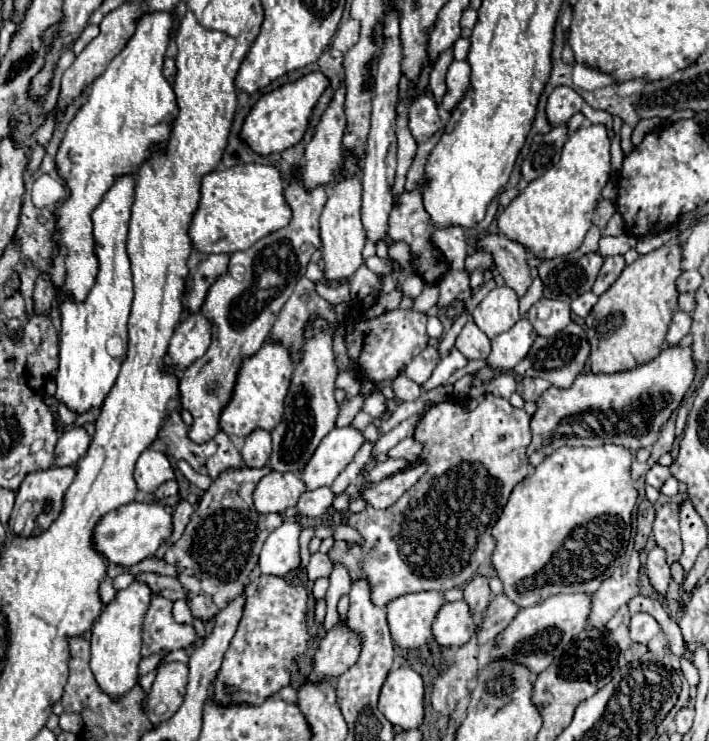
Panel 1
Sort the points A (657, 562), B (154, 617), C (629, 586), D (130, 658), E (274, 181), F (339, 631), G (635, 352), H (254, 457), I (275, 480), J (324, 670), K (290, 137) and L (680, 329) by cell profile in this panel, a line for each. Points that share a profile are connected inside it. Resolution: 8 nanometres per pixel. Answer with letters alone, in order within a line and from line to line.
A
B
C
D
E
F J
G
H
I
K
L

